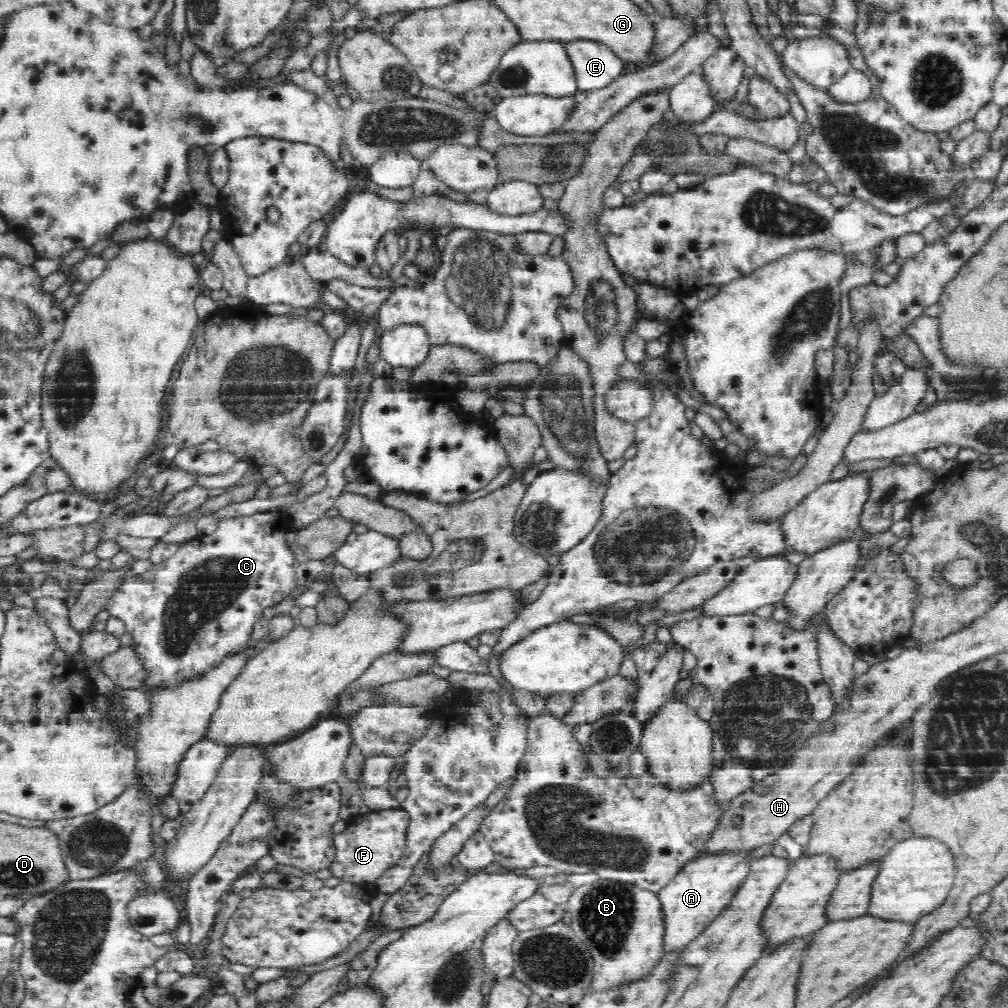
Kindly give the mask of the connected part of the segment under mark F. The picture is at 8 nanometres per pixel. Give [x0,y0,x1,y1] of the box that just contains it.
[328,808,411,884]

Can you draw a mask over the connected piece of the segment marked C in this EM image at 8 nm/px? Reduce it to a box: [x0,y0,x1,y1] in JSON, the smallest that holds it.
[104,512,296,698]

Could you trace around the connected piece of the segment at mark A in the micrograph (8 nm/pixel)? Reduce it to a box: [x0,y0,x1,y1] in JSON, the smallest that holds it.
[656,854,750,954]

